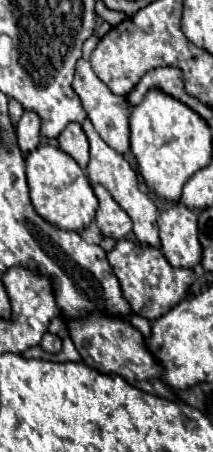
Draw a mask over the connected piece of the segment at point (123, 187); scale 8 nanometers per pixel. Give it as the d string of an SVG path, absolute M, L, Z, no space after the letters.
M91 120L83 122L83 132L87 134L87 140L89 140L89 146L91 146L91 160L89 160L89 166L87 166L89 180L95 182L95 184L105 186L109 190L109 194L113 196L113 200L129 214L129 218L133 220L133 232L135 232L139 242L149 244L149 246L159 246L159 240L157 240L157 206L153 204L153 200L147 194L143 194L139 190L137 172L131 168L131 164L119 152L115 152L113 148L109 148L101 140L101 136L93 128Z

